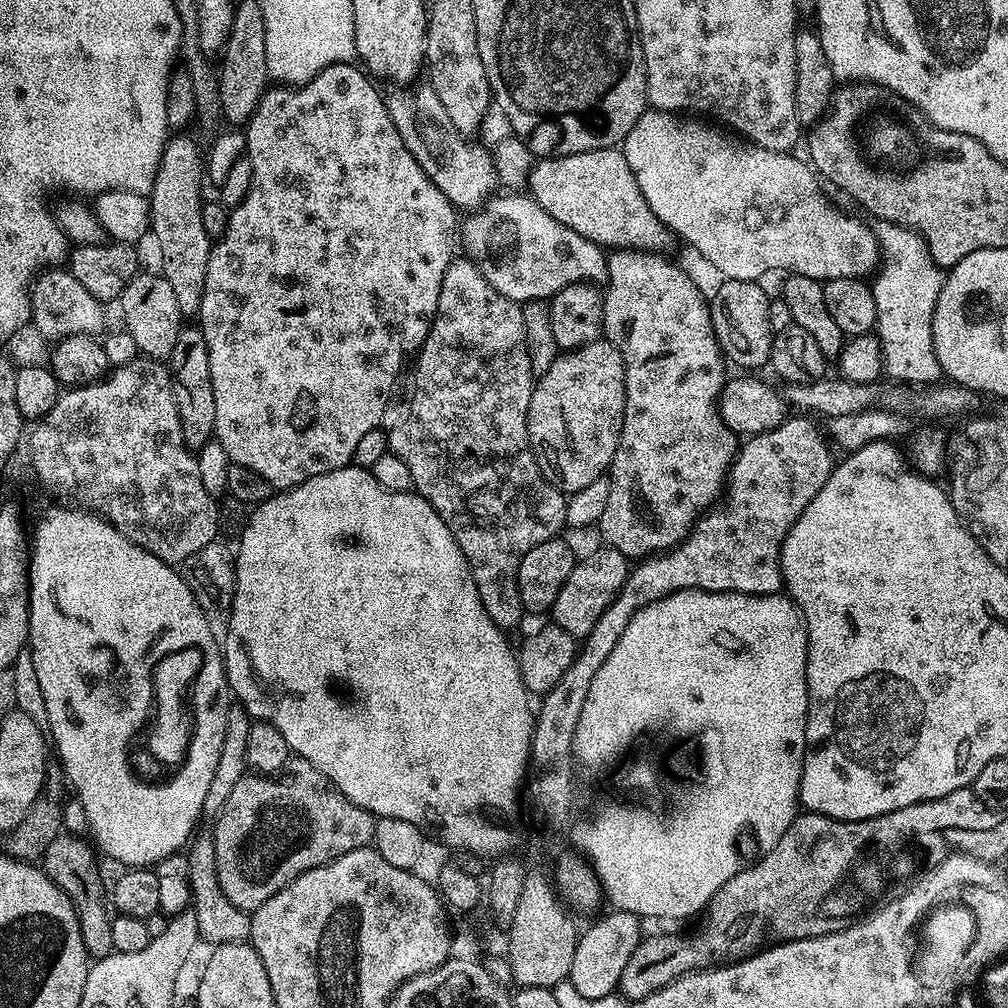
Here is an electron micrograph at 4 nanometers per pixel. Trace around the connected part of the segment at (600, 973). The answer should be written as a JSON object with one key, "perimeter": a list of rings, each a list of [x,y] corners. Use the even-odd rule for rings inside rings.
{"perimeter":[[[619,910],[609,913],[609,916],[604,916],[590,925],[585,932],[583,929],[576,941],[574,966],[568,979],[571,980],[574,990],[582,994],[582,998],[606,998],[613,995],[620,987],[622,970],[626,970],[626,962],[630,962],[642,939],[641,917],[635,916],[632,912]]]}

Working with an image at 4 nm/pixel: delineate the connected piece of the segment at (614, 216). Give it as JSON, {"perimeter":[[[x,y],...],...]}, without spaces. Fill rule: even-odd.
{"perimeter":[[[619,147],[537,159],[532,173],[528,175],[526,188],[538,206],[550,214],[550,218],[562,222],[562,226],[570,226],[570,230],[582,234],[582,238],[590,238],[590,242],[605,250],[639,248],[646,252],[663,253],[664,247],[674,240],[673,233],[658,218],[658,214],[650,210],[650,202],[646,202],[642,190],[638,190],[638,178],[634,178],[634,170],[630,170],[630,162],[626,162]]]}

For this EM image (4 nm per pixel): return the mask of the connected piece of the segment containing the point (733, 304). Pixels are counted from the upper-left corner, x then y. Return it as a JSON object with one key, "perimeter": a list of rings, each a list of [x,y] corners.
{"perimeter":[[[754,280],[719,281],[716,293],[710,296],[712,310],[712,325],[716,341],[720,343],[720,350],[724,353],[729,365],[737,364],[740,370],[756,370],[769,363],[772,359],[772,337],[770,326],[770,306],[772,300],[763,288],[763,283]]]}

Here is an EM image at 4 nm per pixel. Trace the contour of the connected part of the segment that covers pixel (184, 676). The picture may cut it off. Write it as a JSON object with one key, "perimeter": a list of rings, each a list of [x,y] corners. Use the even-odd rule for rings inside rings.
{"perimeter":[[[186,650],[166,658],[156,672],[154,688],[160,700],[160,726],[154,730],[152,750],[166,762],[188,762],[188,756],[192,756],[192,740],[196,740],[196,684],[204,676],[204,664],[208,664],[208,652]]]}

